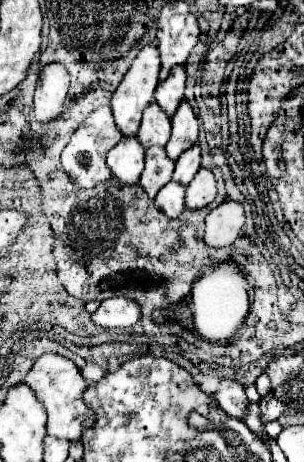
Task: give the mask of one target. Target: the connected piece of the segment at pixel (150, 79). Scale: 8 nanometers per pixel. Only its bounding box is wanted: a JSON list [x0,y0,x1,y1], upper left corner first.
[112,43,160,137]

